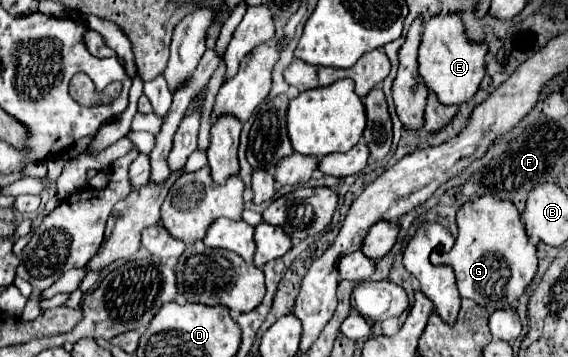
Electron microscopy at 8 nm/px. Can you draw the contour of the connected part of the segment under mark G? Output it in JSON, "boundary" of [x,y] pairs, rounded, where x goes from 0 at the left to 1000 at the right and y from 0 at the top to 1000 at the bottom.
{"boundary":[[[852,543],[817,566],[803,594],[806,661],[792,706],[769,703],[757,714],[761,739],[792,739],[803,768],[810,829],[835,840],[859,874],[908,852],[915,824],[937,790],[947,723],[944,695],[930,678],[915,594],[901,566]]]}

